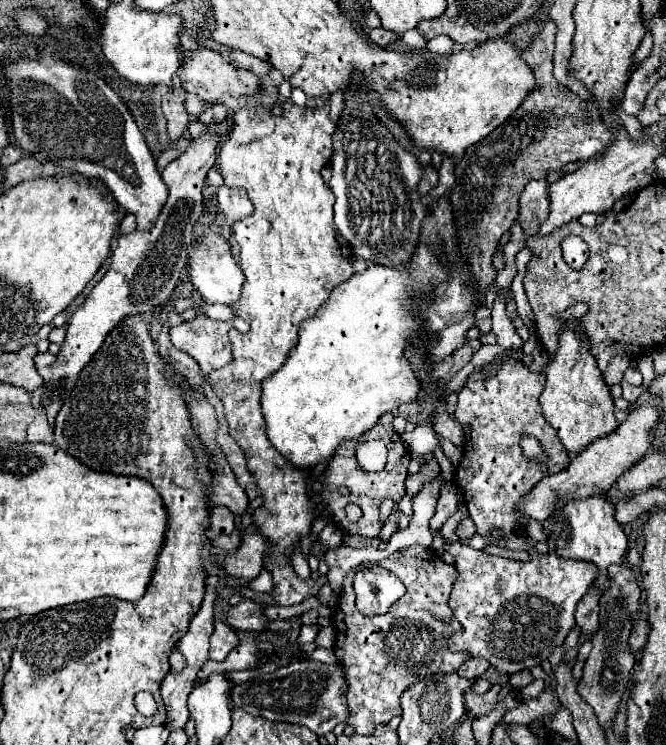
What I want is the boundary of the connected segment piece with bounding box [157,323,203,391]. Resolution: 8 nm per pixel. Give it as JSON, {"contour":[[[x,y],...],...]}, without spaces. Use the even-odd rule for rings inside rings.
{"contour":[[[163,323],[161,333],[159,333],[159,337],[157,337],[157,345],[159,345],[159,347],[157,347],[157,349],[159,349],[159,355],[171,365],[171,369],[173,369],[177,375],[181,375],[181,377],[189,383],[189,387],[203,391],[203,389],[201,389],[203,377],[199,375],[199,365],[197,365],[197,361],[193,361],[187,353],[181,353],[179,349],[173,349],[173,345],[171,345],[171,341],[169,341],[169,323]]]}

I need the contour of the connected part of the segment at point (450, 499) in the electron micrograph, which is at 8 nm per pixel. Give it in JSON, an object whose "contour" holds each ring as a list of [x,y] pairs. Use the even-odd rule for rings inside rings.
{"contour":[[[449,481],[449,485],[443,485],[443,489],[441,489],[437,513],[431,519],[431,531],[439,531],[441,525],[457,511],[457,507],[459,507],[459,489],[455,483]]]}

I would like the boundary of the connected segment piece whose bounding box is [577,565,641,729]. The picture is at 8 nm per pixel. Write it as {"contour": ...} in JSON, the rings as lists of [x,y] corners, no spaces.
{"contour":[[[617,565],[609,567],[609,593],[605,593],[599,599],[601,605],[601,613],[599,613],[599,631],[597,635],[593,635],[593,649],[585,661],[583,667],[583,679],[579,681],[579,693],[581,697],[593,707],[599,725],[603,729],[607,729],[617,713],[621,695],[627,689],[629,683],[629,675],[631,669],[635,665],[635,657],[629,653],[629,635],[633,629],[633,619],[639,611],[639,595],[641,589],[635,581],[633,569],[629,567],[621,567],[617,573]]]}

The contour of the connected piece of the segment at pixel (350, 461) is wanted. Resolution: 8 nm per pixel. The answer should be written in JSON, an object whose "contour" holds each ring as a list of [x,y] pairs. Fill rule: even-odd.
{"contour":[[[385,413],[377,425],[369,431],[369,433],[363,433],[361,437],[357,437],[357,441],[365,441],[365,439],[381,439],[387,449],[389,449],[389,457],[387,457],[387,465],[383,471],[375,471],[375,473],[369,473],[365,469],[359,467],[357,459],[355,459],[355,447],[357,447],[357,441],[345,441],[335,457],[331,457],[331,463],[327,467],[327,471],[321,475],[319,481],[325,483],[325,489],[321,491],[321,497],[323,501],[333,509],[335,513],[335,519],[339,525],[345,525],[345,529],[349,533],[357,533],[357,535],[363,535],[363,537],[377,537],[379,531],[381,531],[381,521],[379,521],[379,507],[385,499],[393,499],[393,501],[401,501],[403,495],[405,495],[405,479],[407,479],[407,467],[409,467],[409,461],[411,461],[411,455],[409,451],[405,449],[405,445],[401,443],[399,439],[399,433],[393,431],[393,415],[391,413]],[[345,485],[349,489],[349,495],[341,495],[339,493],[339,487]],[[349,503],[355,503],[363,509],[363,517],[357,521],[357,523],[349,523],[349,519],[345,517],[345,507]]]}

